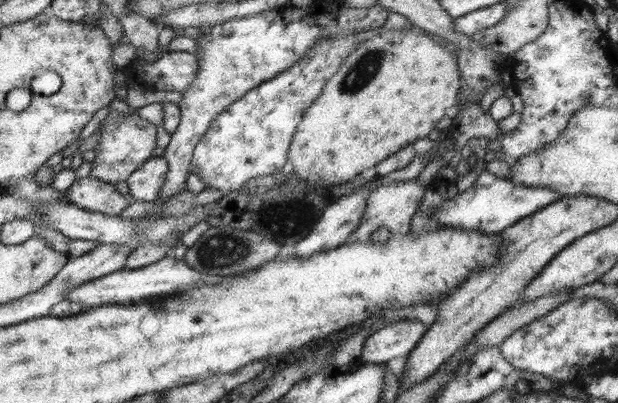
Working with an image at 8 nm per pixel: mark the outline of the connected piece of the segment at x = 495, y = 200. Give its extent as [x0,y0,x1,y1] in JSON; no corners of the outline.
[430,169,563,234]

